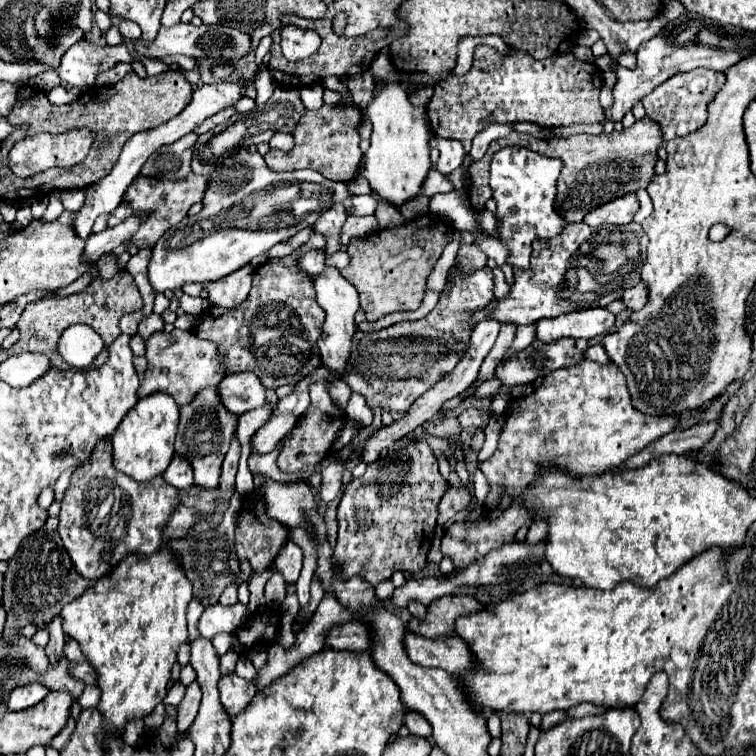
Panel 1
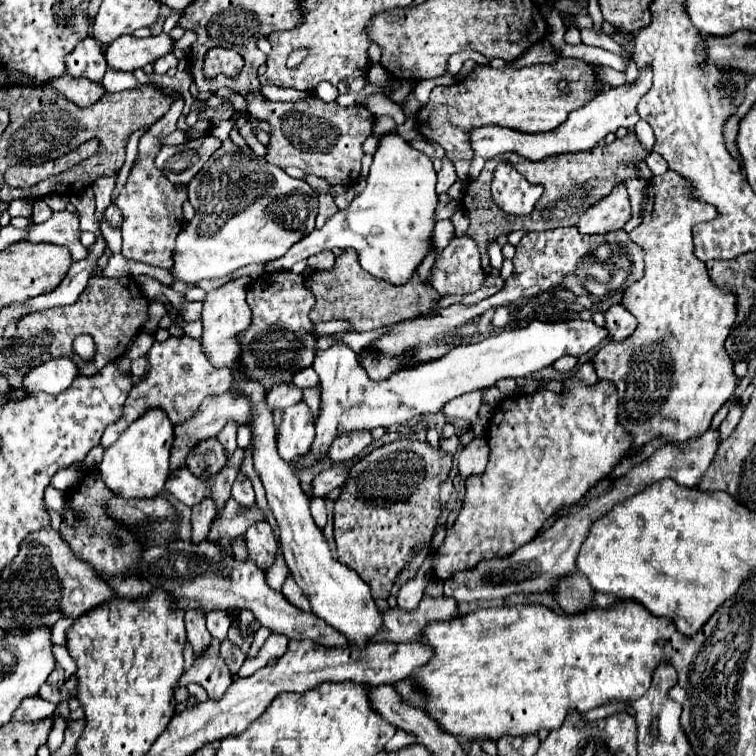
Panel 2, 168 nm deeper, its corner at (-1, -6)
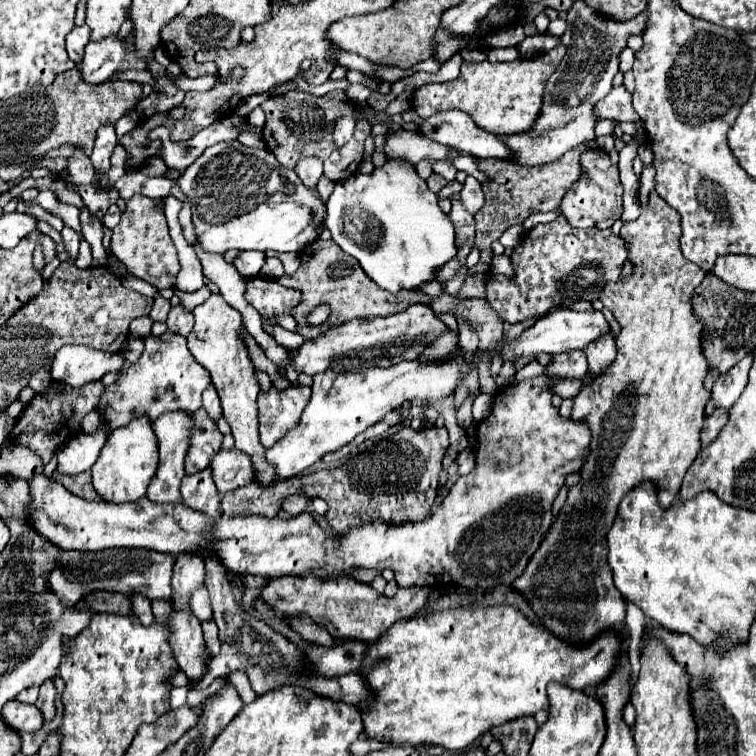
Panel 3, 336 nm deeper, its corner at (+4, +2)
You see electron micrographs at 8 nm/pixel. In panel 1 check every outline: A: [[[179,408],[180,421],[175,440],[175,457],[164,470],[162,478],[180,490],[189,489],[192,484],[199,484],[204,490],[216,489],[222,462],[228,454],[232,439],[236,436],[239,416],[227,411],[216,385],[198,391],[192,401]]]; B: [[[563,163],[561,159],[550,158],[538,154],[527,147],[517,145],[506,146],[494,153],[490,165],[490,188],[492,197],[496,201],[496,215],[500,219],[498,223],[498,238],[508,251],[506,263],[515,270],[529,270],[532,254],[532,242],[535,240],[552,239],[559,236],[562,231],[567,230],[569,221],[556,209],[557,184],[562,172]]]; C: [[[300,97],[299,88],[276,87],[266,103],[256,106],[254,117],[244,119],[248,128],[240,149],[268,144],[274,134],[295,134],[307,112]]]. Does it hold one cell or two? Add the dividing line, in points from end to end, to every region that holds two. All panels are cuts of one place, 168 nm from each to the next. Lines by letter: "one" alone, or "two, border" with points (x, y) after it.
A: two, border (175, 455), (179, 454), (190, 464), (193, 483)
B: one
C: one

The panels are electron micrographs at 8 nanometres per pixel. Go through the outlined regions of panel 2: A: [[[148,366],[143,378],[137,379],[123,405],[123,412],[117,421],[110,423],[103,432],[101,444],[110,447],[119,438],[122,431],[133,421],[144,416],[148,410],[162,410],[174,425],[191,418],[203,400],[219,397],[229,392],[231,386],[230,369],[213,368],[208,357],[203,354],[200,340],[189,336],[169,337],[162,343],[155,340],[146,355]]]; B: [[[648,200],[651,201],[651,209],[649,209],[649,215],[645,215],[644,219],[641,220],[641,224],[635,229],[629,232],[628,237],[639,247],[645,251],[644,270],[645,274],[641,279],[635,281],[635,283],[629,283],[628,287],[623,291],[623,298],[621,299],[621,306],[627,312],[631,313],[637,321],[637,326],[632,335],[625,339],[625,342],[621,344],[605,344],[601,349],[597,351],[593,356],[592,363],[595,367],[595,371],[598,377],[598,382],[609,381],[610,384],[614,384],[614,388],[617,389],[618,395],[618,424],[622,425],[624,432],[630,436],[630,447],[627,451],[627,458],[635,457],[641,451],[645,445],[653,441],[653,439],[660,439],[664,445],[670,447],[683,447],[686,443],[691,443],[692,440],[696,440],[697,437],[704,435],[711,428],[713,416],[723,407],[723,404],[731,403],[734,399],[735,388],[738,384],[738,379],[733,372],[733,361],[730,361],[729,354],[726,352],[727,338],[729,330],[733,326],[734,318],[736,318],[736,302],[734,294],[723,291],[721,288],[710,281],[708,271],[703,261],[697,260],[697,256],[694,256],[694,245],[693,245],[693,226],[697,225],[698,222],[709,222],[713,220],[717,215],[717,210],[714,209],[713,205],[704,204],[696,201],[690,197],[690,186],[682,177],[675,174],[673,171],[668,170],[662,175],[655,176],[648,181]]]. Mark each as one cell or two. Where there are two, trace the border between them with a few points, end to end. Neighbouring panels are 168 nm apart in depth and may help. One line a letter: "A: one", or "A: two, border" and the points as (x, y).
A: one
B: one

